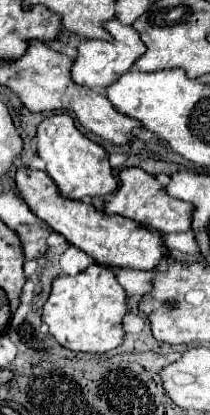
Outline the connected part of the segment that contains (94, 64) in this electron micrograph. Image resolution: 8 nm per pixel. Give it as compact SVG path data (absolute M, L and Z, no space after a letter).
M117 18L107 20L105 30L113 36L111 42L105 40L85 40L77 46L77 56L73 58L71 66L71 80L83 86L93 86L93 90L105 90L109 84L113 84L121 74L125 74L133 62L145 52L145 44L141 42L139 34L133 30L133 26L121 24Z

